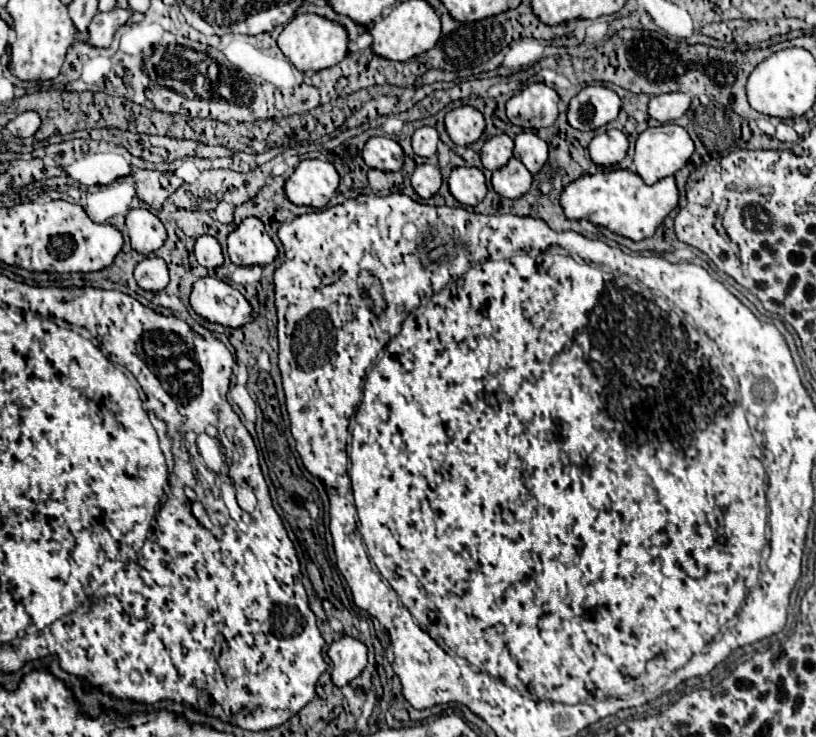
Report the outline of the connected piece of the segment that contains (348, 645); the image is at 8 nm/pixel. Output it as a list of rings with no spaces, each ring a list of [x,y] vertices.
[[[342,636],[332,642],[328,656],[332,660],[332,682],[336,686],[346,686],[366,668],[366,646],[352,636]]]

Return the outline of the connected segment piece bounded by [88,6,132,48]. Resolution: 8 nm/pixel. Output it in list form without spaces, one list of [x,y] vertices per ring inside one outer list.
[[[118,6],[112,8],[110,12],[98,12],[88,26],[88,42],[92,46],[98,46],[98,48],[110,46],[116,30],[122,24],[126,24],[126,20],[130,16],[132,16],[130,10],[124,10],[124,8],[118,8]]]

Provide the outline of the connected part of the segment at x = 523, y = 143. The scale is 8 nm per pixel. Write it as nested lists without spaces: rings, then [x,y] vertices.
[[[520,132],[514,136],[514,158],[536,174],[548,158],[548,144],[534,132]]]

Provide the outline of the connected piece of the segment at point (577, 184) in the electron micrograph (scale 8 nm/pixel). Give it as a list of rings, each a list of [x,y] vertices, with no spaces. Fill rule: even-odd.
[[[622,168],[584,174],[572,184],[568,184],[560,196],[560,206],[566,218],[570,220],[584,218],[596,226],[604,226],[630,240],[644,240],[652,236],[654,230],[662,224],[662,220],[672,212],[676,204],[678,204],[678,188],[672,176],[648,186],[640,180],[638,174]]]

